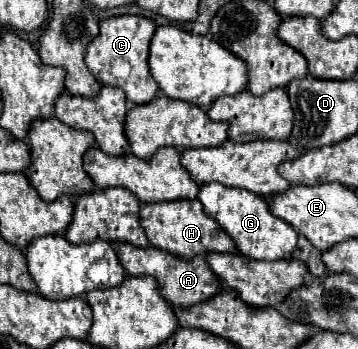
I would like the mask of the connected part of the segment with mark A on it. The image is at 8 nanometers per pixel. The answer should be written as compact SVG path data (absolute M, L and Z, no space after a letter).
M121 244L117 246L119 260L123 262L123 268L131 276L153 276L161 284L163 296L177 308L191 308L195 304L211 300L215 294L223 290L223 282L215 276L215 272L209 268L205 256L195 256L191 260L181 260L175 258L175 254L167 254L155 246L151 248L139 248L131 244Z

